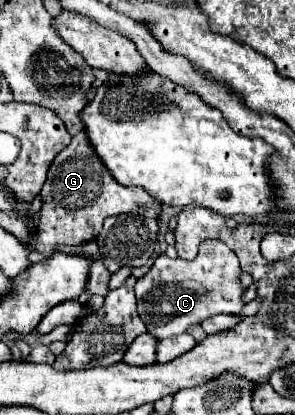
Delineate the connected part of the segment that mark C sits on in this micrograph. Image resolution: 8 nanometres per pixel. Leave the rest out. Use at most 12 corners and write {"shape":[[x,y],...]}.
{"shape":[[217,239],[193,261],[159,255],[135,285],[147,333],[167,339],[241,317],[237,255]]}

